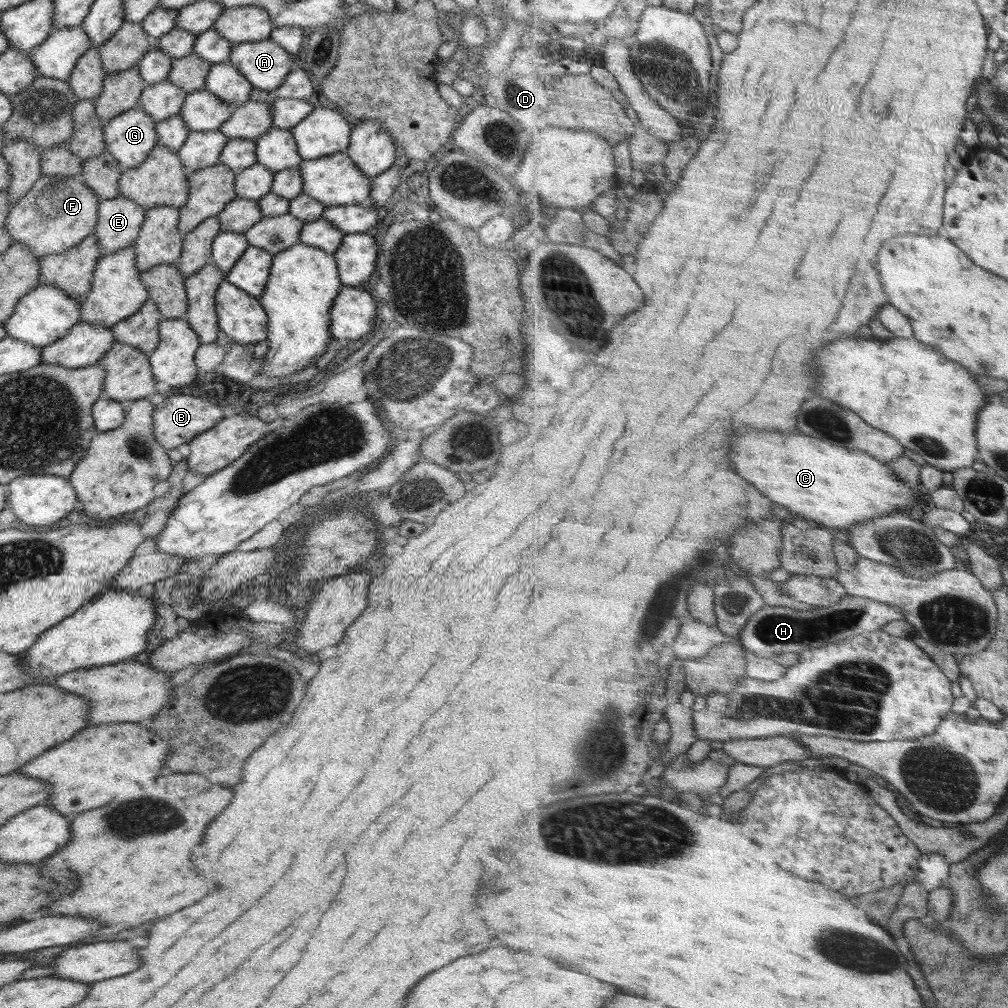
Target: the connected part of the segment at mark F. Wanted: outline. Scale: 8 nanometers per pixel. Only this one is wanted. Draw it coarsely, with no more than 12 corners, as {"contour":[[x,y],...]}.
{"contour":[[42,175],[4,228],[38,259],[95,231],[99,197]]}

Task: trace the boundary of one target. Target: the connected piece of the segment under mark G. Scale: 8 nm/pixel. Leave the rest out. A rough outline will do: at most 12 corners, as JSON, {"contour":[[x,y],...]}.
{"contour":[[141,108],[103,126],[105,151],[124,170],[138,168],[157,145]]}

